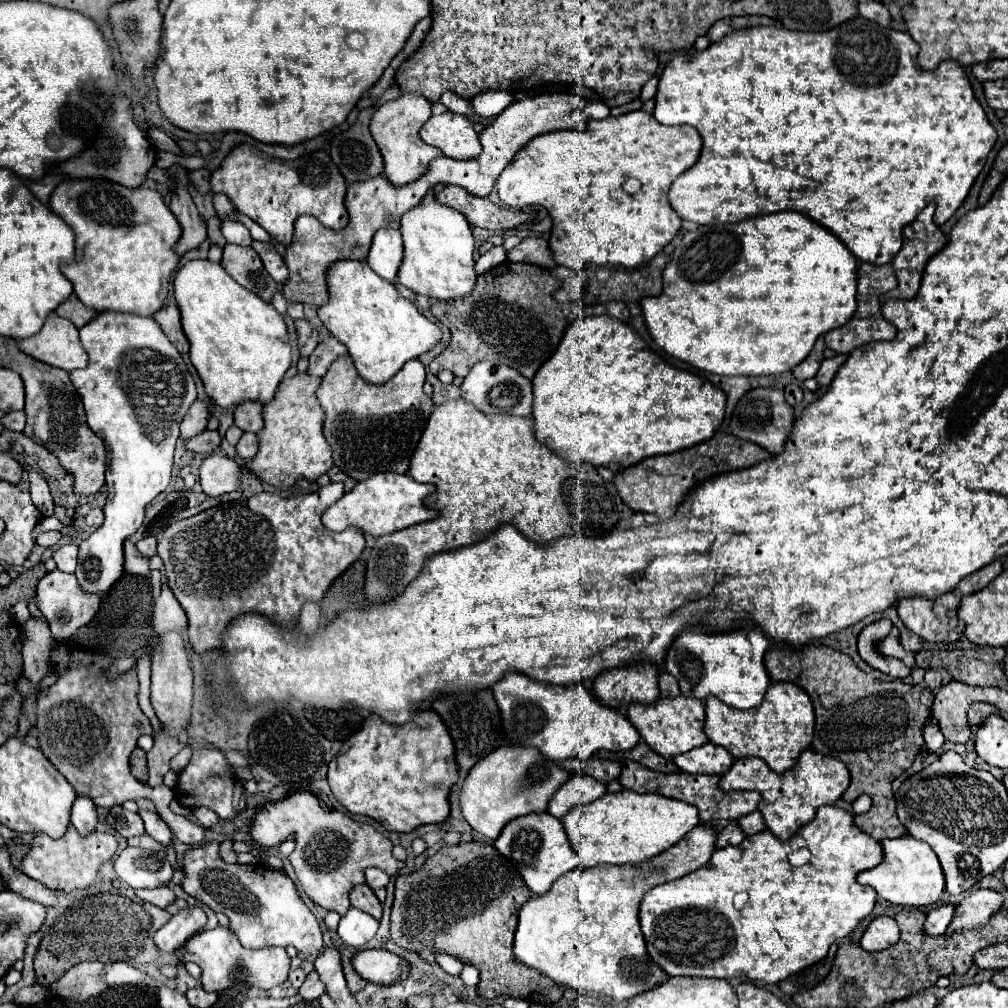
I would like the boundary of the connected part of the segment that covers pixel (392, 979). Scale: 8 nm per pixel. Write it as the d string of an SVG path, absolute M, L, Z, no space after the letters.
M382 948L358 952L352 964L354 964L354 970L364 980L374 982L374 984L384 984L384 986L402 982L410 974L410 964L402 956L382 950Z

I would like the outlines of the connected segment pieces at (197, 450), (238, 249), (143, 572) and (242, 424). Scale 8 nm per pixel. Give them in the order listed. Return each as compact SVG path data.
M204 430L202 434L194 436L192 440L188 440L186 444L186 450L194 452L194 454L212 454L218 450L220 446L220 434L218 432L212 432L212 430Z
M226 244L222 266L238 284L258 294L264 302L272 302L272 296L278 292L278 284L264 270L260 256L252 248Z
M130 540L124 542L124 570L128 574L136 574L136 576L150 576L148 558L140 556L134 542L130 542Z
M248 400L238 404L234 410L234 424L244 432L260 432L264 426L262 420L262 404L256 400Z

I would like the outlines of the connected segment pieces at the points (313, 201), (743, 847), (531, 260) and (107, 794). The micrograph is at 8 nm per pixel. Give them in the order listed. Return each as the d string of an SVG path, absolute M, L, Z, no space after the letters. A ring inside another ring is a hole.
M240 144L232 148L232 152L212 172L210 184L212 192L224 192L242 214L258 222L282 246L292 242L294 220L302 214L312 214L334 230L348 224L348 212L344 206L346 180L322 150L304 154L296 160L274 160L262 156L248 144Z
M822 806L818 810L816 818L812 822L804 824L800 828L800 832L794 838L790 838L788 842L778 840L770 830L762 830L762 832L758 832L754 836L748 836L740 846L718 848L714 852L714 856L710 858L710 862L704 864L702 868L698 868L698 870L694 870L694 872L690 872L690 874L686 874L682 878L658 884L650 892L644 894L642 904L640 904L640 928L642 928L644 940L646 940L648 956L652 958L654 964L664 968L664 972L668 976L702 976L702 978L724 978L724 980L742 978L742 980L750 980L750 982L776 984L776 982L784 980L786 976L790 976L790 974L794 974L794 972L798 972L798 970L802 970L802 968L806 968L810 964L816 964L822 958L826 958L830 946L836 940L846 938L856 928L856 924L872 912L874 902L876 902L876 892L870 886L858 884L856 882L856 874L866 870L866 868L878 866L880 862L882 862L880 844L854 824L854 816L852 814L848 814L846 810L836 808L836 806ZM736 892L746 892L748 894L748 902L746 902L746 906L742 910L736 910L734 904L732 904L732 898L734 898Z
M526 238L522 240L518 246L514 246L508 252L508 260L510 262L528 262L528 264L536 264L542 268L554 268L556 262L552 260L548 242L544 238Z
M62 640L52 644L50 652L50 666L56 672L58 680L46 690L36 696L36 730L38 730L38 742L42 754L60 770L60 774L72 784L76 794L86 794L94 800L96 806L112 808L116 804L122 804L126 800L138 800L140 797L150 798L162 816L162 820L168 824L172 834L190 846L204 844L204 828L198 824L188 822L188 818L178 816L170 810L170 802L174 798L172 788L158 786L152 788L148 784L138 782L130 774L130 752L136 748L136 740L142 734L152 734L150 720L144 716L144 712L138 706L138 678L136 670L128 670L124 674L118 674L114 678L106 676L106 668L114 664L114 658L110 656L96 656L94 652L86 650L80 644L74 644L72 640Z

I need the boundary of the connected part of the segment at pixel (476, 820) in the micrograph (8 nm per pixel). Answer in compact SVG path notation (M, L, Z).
M500 746L482 758L466 776L460 792L460 808L468 824L488 842L494 842L510 820L530 812L544 812L556 788L560 788L568 778L568 770L560 768L558 762L540 756L536 748Z

